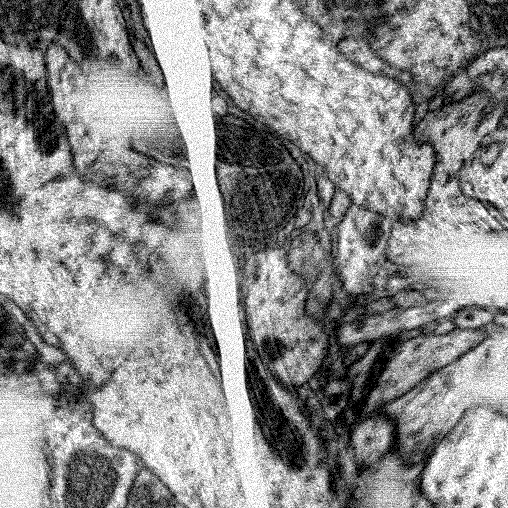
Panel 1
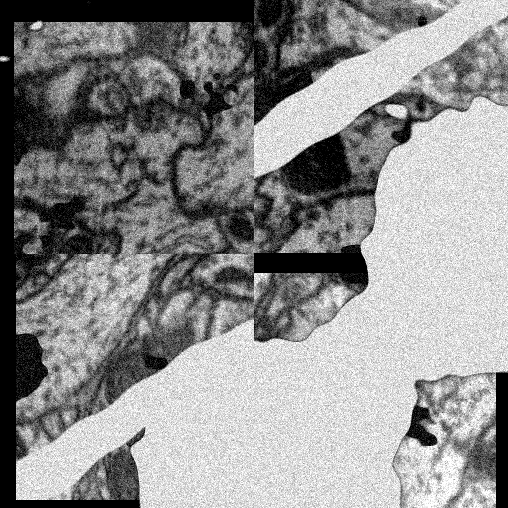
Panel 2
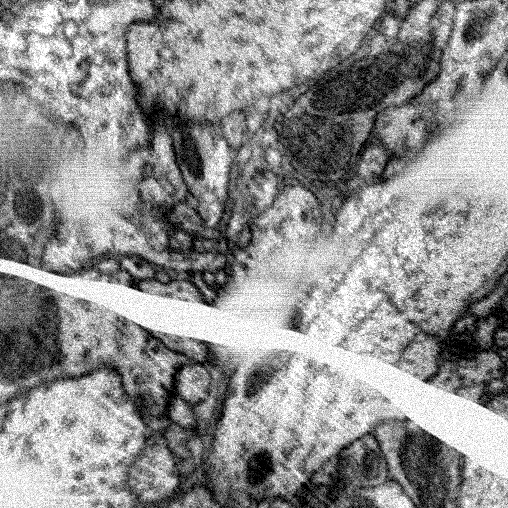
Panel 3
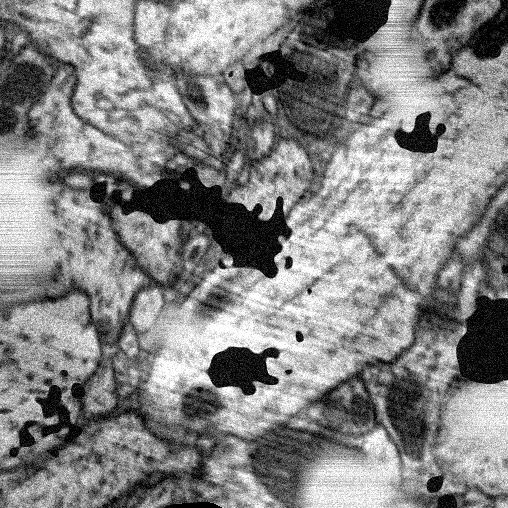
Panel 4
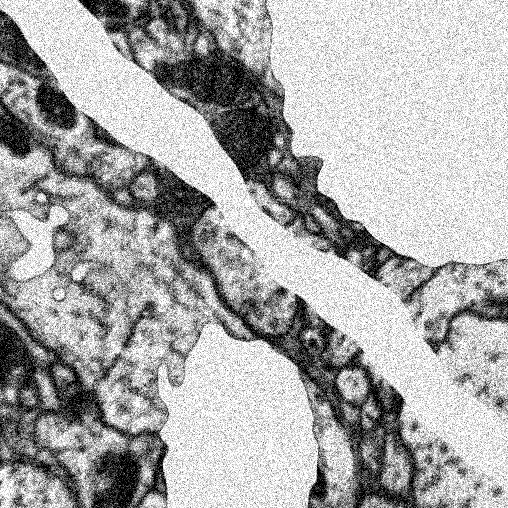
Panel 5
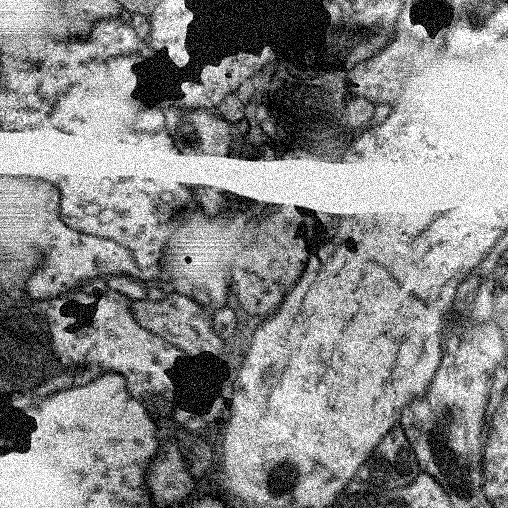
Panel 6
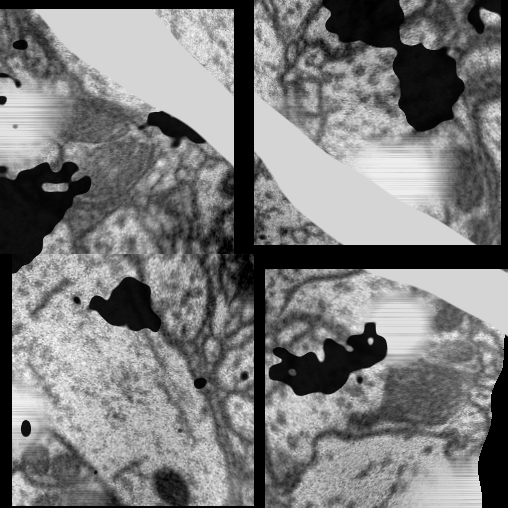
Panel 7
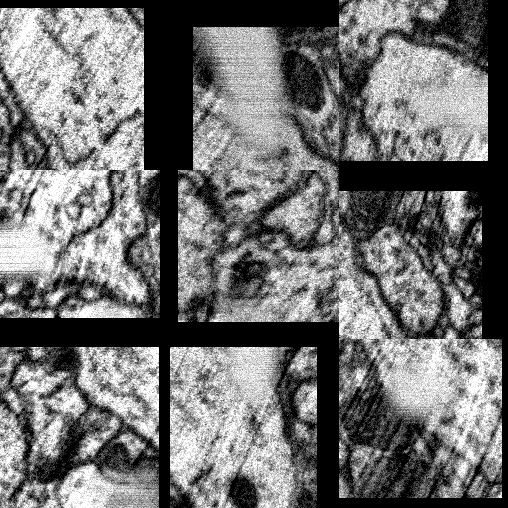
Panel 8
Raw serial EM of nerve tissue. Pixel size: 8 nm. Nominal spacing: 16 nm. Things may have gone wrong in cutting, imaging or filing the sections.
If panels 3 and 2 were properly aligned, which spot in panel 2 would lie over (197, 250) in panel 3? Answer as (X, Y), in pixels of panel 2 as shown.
(490, 88)

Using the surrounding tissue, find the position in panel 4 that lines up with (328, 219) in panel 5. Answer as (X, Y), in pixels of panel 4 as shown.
(231, 166)

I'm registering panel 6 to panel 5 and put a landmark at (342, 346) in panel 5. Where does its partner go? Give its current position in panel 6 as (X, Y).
(194, 336)

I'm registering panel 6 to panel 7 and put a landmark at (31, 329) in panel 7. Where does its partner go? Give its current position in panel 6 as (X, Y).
(401, 298)

